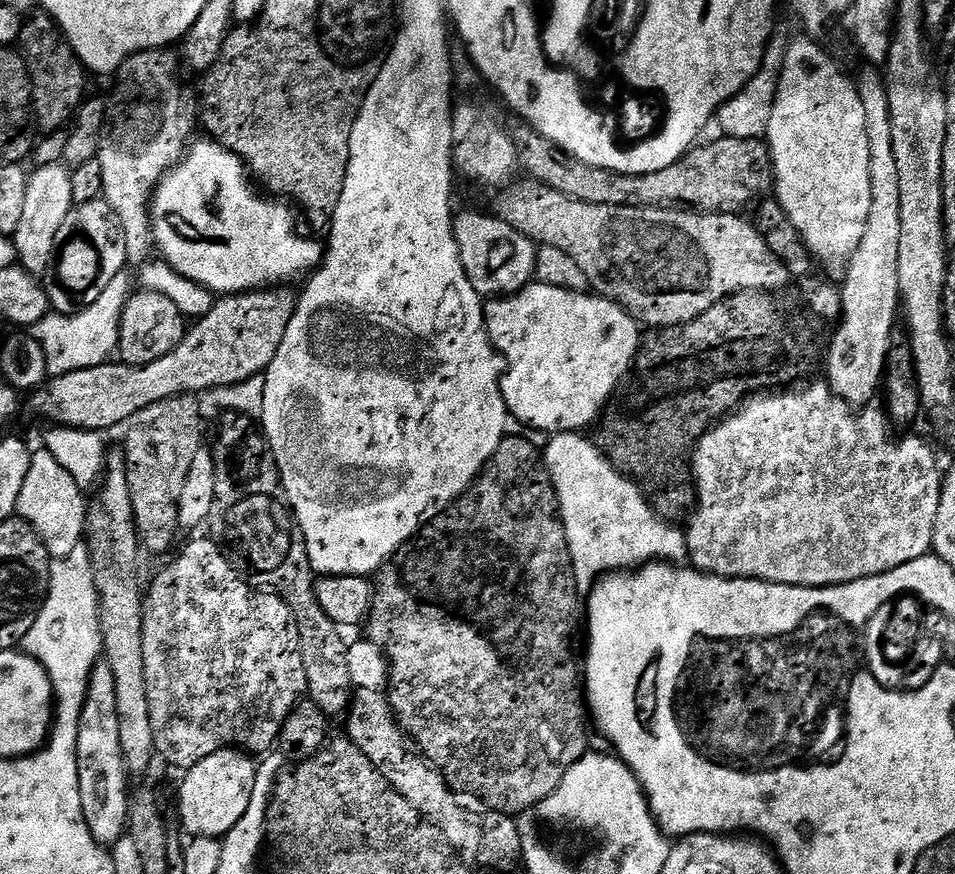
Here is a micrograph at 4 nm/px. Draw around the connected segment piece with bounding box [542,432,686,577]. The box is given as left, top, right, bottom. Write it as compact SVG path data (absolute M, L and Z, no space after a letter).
M562 432L551 437L552 440L548 444L548 449L543 449L542 452L542 464L546 469L547 479L550 481L551 487L556 489L554 500L560 502L564 500L564 520L568 520L568 540L572 540L572 556L576 556L576 567L580 570L580 576L592 576L592 572L596 572L596 568L612 568L612 564L628 564L630 560L641 560L646 556L656 556L659 553L663 558L672 558L670 556L676 556L685 551L686 544L680 536L672 528L667 528L662 521L659 520L661 517L657 514L657 511L649 504L645 493L641 491L639 487L629 477L617 472L616 468L609 463L608 459L600 450L592 443L587 444L583 440L583 435L574 432Z

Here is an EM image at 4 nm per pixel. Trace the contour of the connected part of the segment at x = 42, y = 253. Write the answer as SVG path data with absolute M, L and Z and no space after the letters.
M63 163L42 165L29 175L26 186L26 202L22 205L22 220L14 237L17 261L29 275L40 278L47 273L56 248L56 235L62 228L66 214L73 210L72 174Z

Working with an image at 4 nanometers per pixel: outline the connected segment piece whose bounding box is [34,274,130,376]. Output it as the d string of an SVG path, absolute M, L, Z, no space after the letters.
M127 275L111 280L98 299L83 311L69 314L49 314L34 326L36 340L43 348L47 368L51 375L64 375L78 369L88 369L109 361L120 341L120 316L130 292Z

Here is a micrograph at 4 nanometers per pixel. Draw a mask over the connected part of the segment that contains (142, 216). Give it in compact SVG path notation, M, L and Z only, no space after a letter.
M152 48L149 52L135 52L133 56L129 56L114 74L116 89L112 92L112 104L110 100L106 108L108 129L103 133L98 159L104 187L102 196L114 210L124 231L129 265L140 266L153 255L154 241L150 219L152 194L166 173L180 163L193 139L188 100L180 89L180 70L182 71L182 64L175 51L172 53L168 48Z

